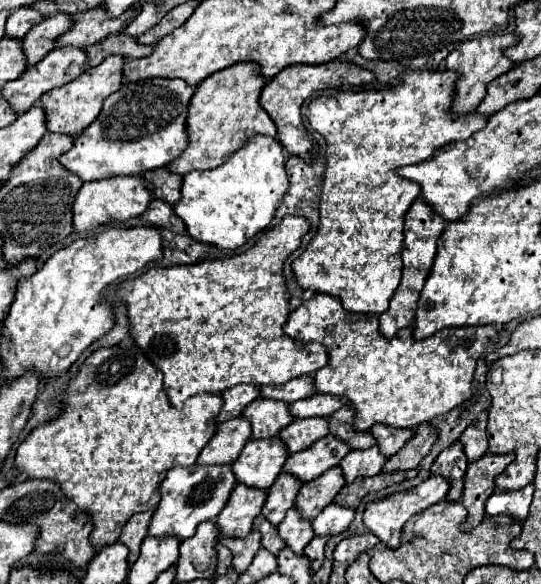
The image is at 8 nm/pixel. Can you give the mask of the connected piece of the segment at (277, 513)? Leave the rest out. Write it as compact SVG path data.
M280 473L274 481L274 485L268 489L268 497L266 497L266 503L262 507L262 515L272 523L272 525L278 525L286 511L294 505L294 499L298 495L298 489L302 487L302 483L288 475L288 473Z

